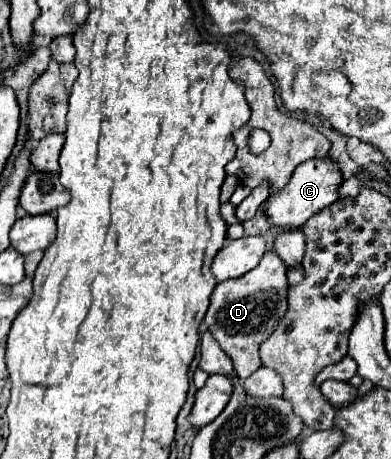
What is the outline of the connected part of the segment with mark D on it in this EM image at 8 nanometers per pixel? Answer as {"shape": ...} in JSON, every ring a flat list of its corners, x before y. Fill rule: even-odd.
{"shape":[[267,252,255,270,241,278,223,280,211,294,211,304,205,314,209,332,219,342,221,350,231,358,237,378,243,382,251,372,261,368,259,346,275,330,277,322,287,312,287,268,275,252]]}

